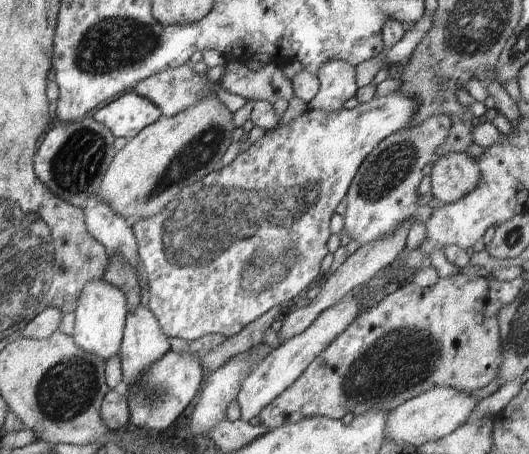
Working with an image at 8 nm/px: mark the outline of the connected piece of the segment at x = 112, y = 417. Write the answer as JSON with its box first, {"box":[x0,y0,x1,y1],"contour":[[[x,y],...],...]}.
{"box":[100,389,130,431],"contour":[[[110,389],[106,394],[100,418],[110,430],[121,431],[130,427],[130,404],[121,389]]]}

